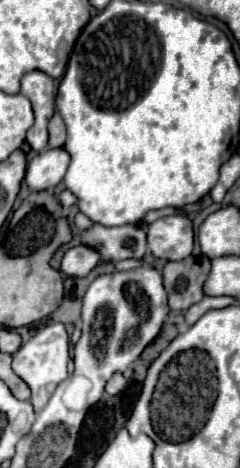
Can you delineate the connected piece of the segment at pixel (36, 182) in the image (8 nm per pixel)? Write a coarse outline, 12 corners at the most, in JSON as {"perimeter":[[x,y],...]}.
{"perimeter":[[47,148],[27,168],[31,190],[55,188],[69,166],[69,152]]}

